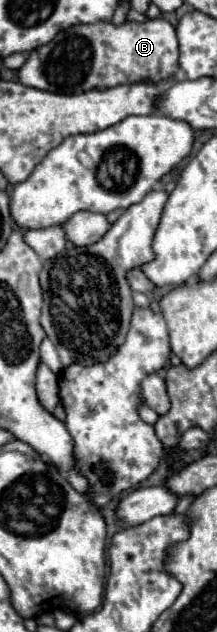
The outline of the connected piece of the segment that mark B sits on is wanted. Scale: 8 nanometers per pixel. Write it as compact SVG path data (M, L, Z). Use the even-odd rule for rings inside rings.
M158 17L146 19L142 23L124 21L122 25L114 25L110 21L98 21L92 25L74 25L72 29L64 29L48 45L42 45L28 55L26 63L18 69L18 79L22 85L48 91L52 77L54 93L74 95L90 89L108 89L144 79L164 81L174 77L176 71L176 29L166 19Z

